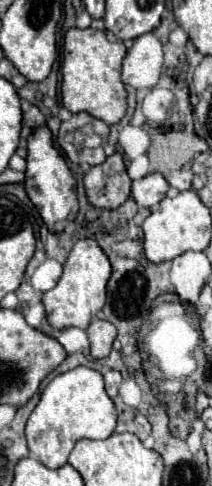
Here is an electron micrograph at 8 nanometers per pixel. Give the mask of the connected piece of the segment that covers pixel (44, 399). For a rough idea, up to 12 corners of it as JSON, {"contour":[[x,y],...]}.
{"contour":[[98,370],[58,374],[26,424],[30,456],[60,468],[104,440],[116,408]]}

